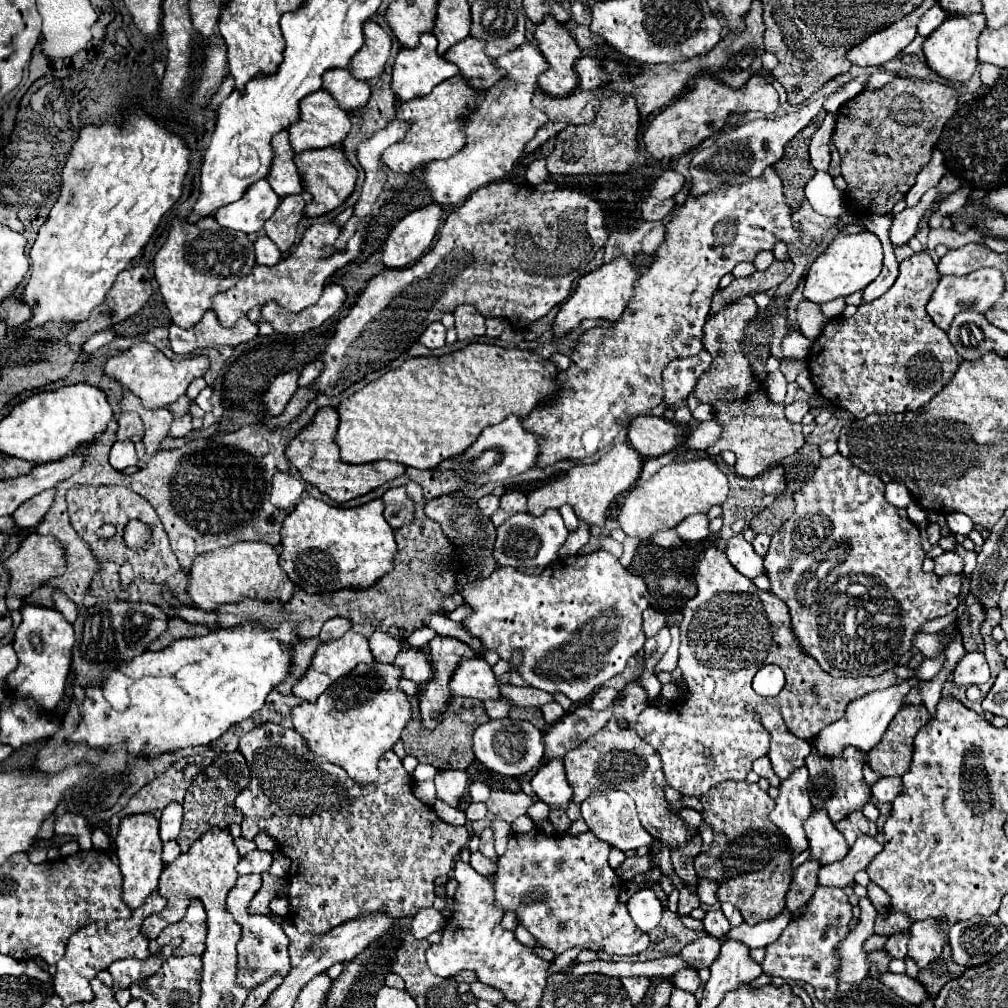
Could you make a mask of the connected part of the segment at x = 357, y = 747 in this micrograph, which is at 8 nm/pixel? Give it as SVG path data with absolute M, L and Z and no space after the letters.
M375 661L375 665L357 665L355 671L337 679L315 703L303 701L293 709L295 731L307 741L313 755L323 757L329 763L343 767L355 783L371 783L377 779L377 763L385 751L401 739L401 731L411 721L411 703L405 691L399 687L401 671L397 665Z

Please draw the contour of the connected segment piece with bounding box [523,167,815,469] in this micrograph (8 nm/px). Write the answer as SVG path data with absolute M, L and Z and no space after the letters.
M767 167L759 177L747 183L721 185L705 195L687 197L665 223L665 241L655 251L649 271L635 281L635 293L619 321L609 329L595 327L581 335L571 355L569 369L557 375L557 383L561 387L559 395L551 403L533 409L533 413L523 421L523 429L539 437L539 455L535 465L545 469L561 459L591 457L615 439L627 419L647 415L653 407L657 407L663 401L661 373L667 363L677 357L695 355L703 349L703 325L721 277L731 273L737 263L753 263L759 251L773 251L775 243L787 243L799 253L807 253L807 249L815 243L815 237L793 227L791 207L783 197L781 179L773 167Z

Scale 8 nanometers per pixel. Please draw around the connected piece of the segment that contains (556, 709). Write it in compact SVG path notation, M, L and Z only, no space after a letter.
M551 701L551 703L543 705L543 707L541 707L541 713L543 713L543 719L545 719L545 723L549 723L549 725L557 723L557 721L559 721L559 719L565 715L563 707L561 707L559 703L555 703L555 701Z

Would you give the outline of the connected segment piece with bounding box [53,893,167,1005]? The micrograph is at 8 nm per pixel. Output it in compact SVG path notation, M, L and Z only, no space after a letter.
M153 893L151 897L147 897L145 905L141 905L139 909L133 909L131 919L99 921L99 923L91 923L91 925L79 929L77 933L73 933L69 937L69 943L67 943L63 959L57 963L57 973L53 975L55 993L63 999L63 1003L71 1005L71 1003L77 1003L77 1001L91 1001L93 991L91 991L89 981L99 971L107 969L113 961L127 959L127 957L147 959L151 953L149 953L149 947L147 947L147 937L141 933L141 925L149 915L161 913L165 905L167 905L167 901L161 895Z

